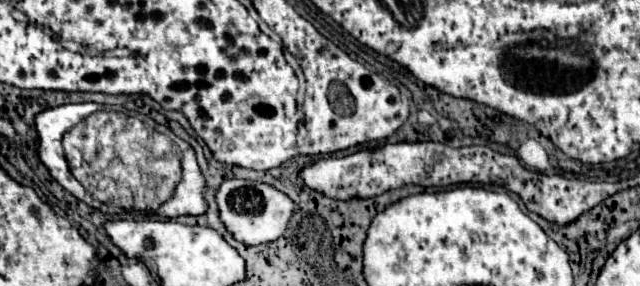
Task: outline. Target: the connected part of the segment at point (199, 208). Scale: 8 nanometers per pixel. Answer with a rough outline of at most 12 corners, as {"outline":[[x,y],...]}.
{"outline":[[167,135],[181,151],[181,181],[169,201],[157,211],[159,217],[201,215],[205,179],[197,167],[195,151],[175,137]]}

